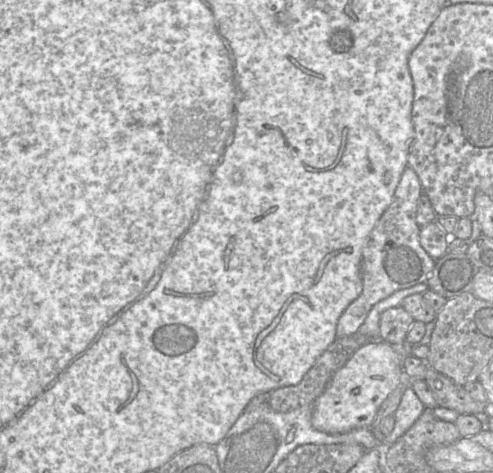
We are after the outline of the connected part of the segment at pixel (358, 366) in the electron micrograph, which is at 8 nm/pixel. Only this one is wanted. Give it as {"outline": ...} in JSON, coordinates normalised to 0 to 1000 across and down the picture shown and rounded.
{"outline":[[[779,721],[744,725],[718,744],[637,848],[631,896],[641,909],[667,918],[748,905],[775,850],[819,801],[824,789],[793,727]]]}

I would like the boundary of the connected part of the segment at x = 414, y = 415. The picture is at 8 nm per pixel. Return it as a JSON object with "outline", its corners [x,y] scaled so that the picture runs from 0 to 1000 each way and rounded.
{"outline":[[[828,816],[799,871],[801,894],[795,913],[789,920],[777,920],[769,905],[759,905],[755,918],[779,941],[793,943],[844,892],[862,863],[840,825]]]}

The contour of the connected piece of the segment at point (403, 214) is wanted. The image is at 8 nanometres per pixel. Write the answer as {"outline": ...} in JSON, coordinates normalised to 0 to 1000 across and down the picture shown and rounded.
{"outline":[[[826,351],[801,397],[791,431],[755,482],[734,531],[734,617],[686,674],[682,715],[724,702],[753,651],[799,617],[864,598],[884,550],[852,516],[852,480],[844,469],[848,421],[858,408],[844,364]]]}

